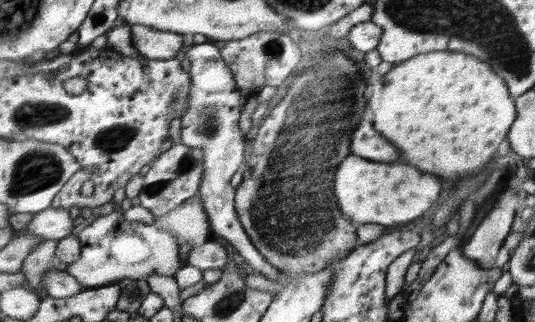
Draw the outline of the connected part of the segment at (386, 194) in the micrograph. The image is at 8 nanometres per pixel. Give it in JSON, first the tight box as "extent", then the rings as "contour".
{"extent":[334,153,440,226],"contour":[[[351,153],[344,160],[344,165],[339,165],[340,173],[336,173],[336,181],[334,181],[334,191],[336,191],[336,201],[339,203],[340,210],[348,220],[360,224],[380,224],[382,226],[396,226],[396,223],[406,223],[412,219],[422,217],[422,213],[426,213],[436,201],[438,201],[438,193],[440,193],[440,181],[432,175],[420,173],[418,169],[410,167],[410,165],[400,165],[400,163],[376,163],[376,161],[368,161],[362,157],[354,157]]]}

